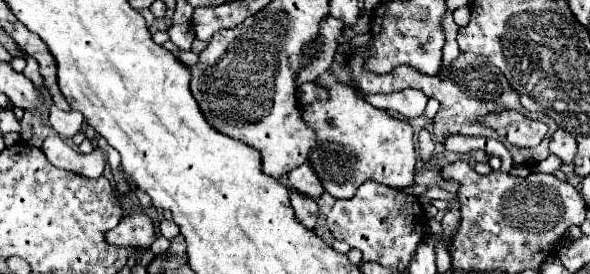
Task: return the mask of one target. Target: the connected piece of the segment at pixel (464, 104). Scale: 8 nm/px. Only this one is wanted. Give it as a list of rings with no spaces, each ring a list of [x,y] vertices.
[[[362,51],[362,53],[352,53],[350,59],[346,61],[350,75],[356,83],[356,87],[362,93],[392,93],[398,89],[406,89],[406,87],[414,87],[420,89],[426,97],[434,97],[440,101],[440,109],[434,117],[434,137],[444,143],[446,139],[446,131],[452,133],[460,133],[460,135],[494,135],[494,131],[486,129],[484,125],[480,125],[480,121],[488,115],[488,113],[500,113],[504,109],[516,109],[522,113],[522,105],[518,101],[518,93],[514,93],[514,89],[510,87],[510,83],[506,81],[506,77],[502,77],[502,73],[498,73],[498,69],[494,69],[494,65],[490,65],[490,61],[484,61],[482,57],[474,55],[474,53],[460,53],[454,61],[452,61],[452,71],[450,75],[442,81],[442,73],[436,73],[434,77],[418,73],[416,69],[410,69],[408,65],[398,65],[398,69],[390,71],[388,75],[376,75],[376,73],[368,73],[364,69],[364,63],[372,57],[370,51]]]

